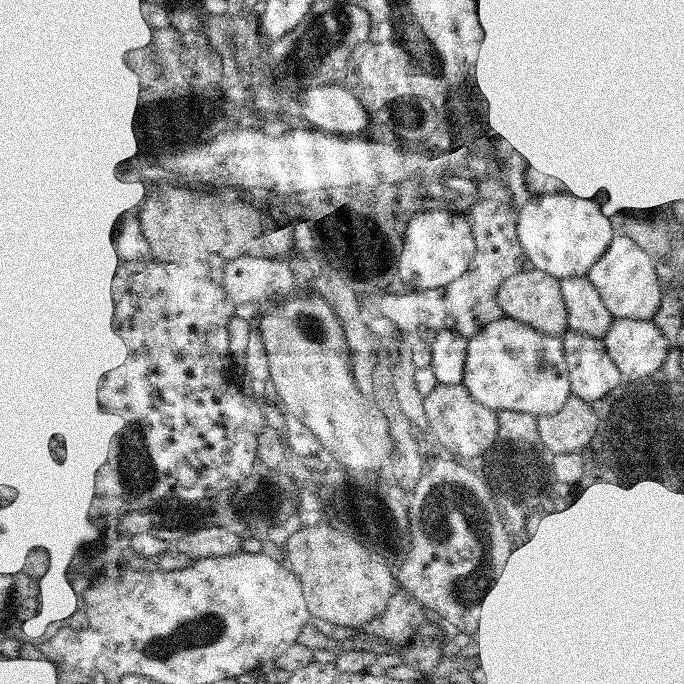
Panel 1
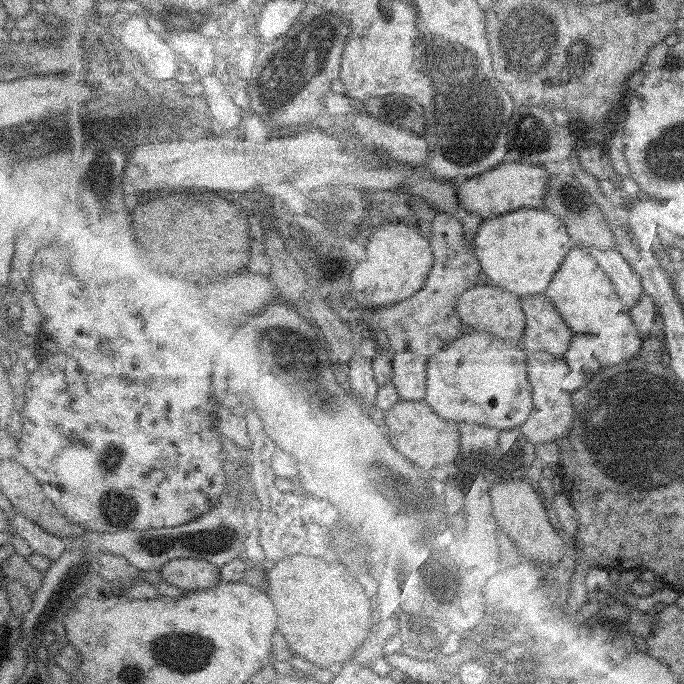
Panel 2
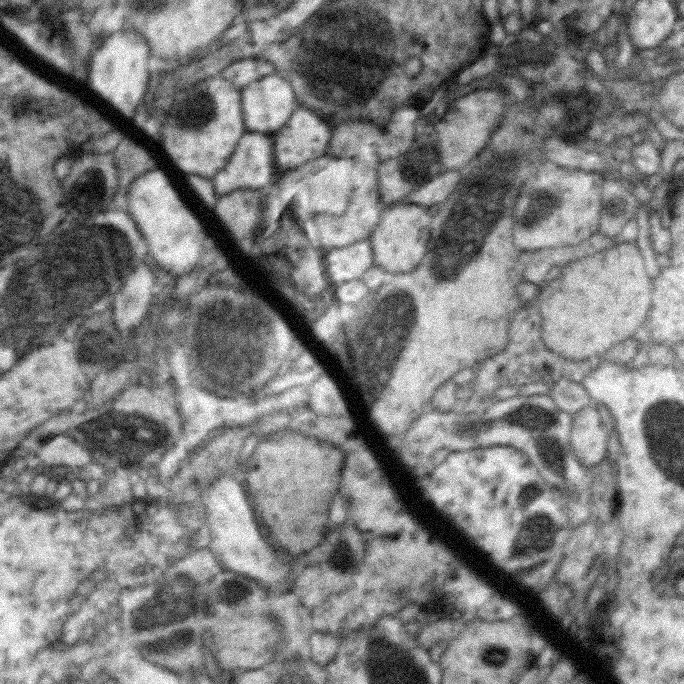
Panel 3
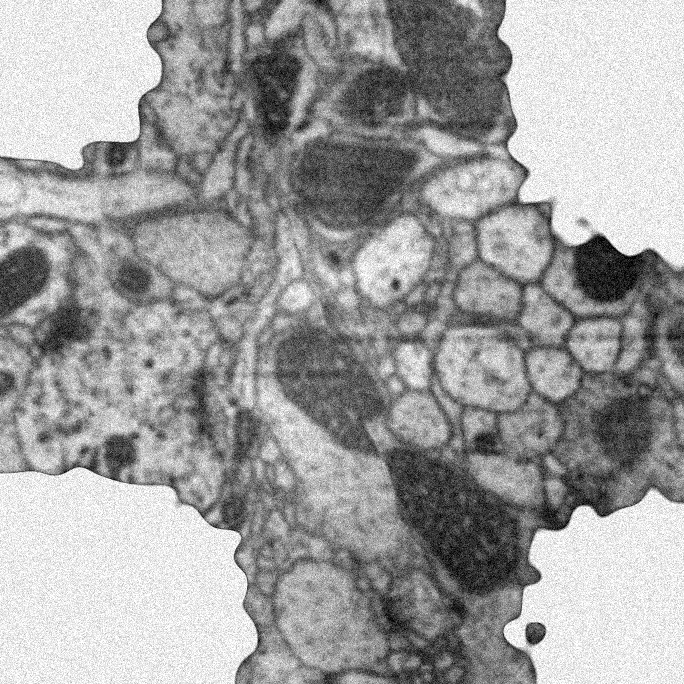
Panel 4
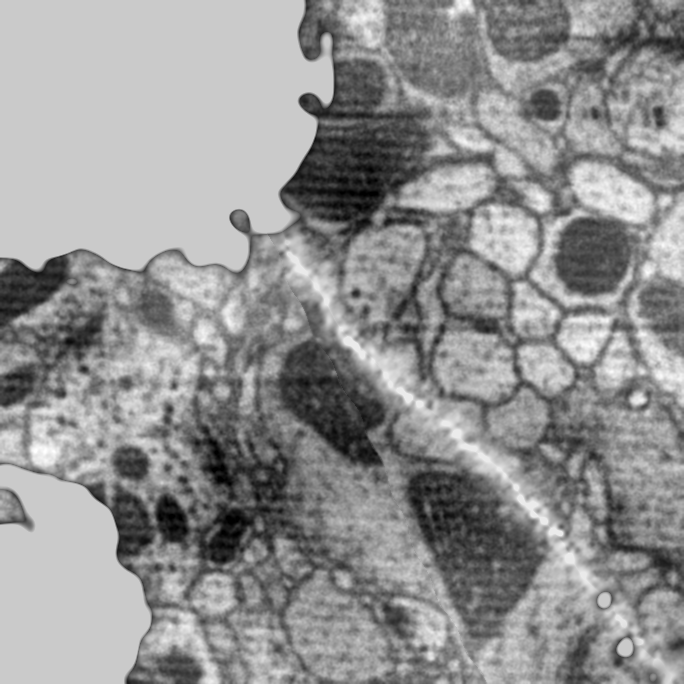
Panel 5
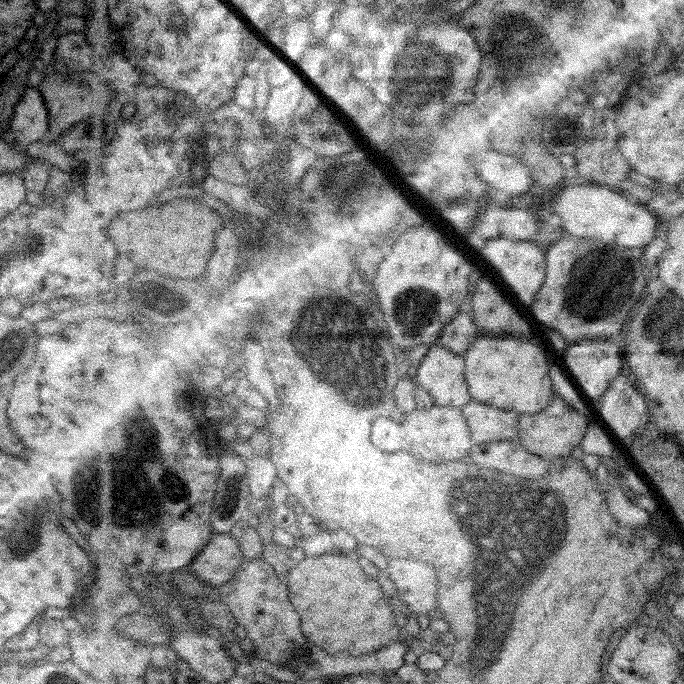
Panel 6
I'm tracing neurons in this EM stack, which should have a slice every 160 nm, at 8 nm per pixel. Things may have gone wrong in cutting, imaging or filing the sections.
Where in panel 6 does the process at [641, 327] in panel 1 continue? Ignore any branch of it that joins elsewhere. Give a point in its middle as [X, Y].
[593, 367]

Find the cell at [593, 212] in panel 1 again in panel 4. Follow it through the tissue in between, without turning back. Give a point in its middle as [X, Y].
[519, 240]

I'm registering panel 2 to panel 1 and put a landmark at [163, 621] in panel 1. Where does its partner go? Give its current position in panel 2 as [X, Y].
[145, 648]

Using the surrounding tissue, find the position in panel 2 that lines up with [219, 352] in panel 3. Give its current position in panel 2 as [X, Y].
[331, 198]

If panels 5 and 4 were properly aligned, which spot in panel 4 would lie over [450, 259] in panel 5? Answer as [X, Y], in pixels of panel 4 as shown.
[458, 268]

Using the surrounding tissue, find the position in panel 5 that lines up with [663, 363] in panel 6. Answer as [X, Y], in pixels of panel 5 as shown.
[648, 336]

